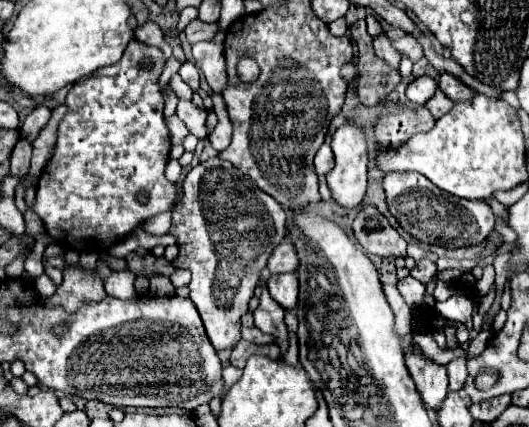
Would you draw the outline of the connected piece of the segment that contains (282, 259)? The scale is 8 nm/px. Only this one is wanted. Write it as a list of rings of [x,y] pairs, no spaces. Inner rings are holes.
[[[283,240],[283,242],[273,250],[273,254],[271,254],[269,262],[267,262],[267,268],[269,268],[271,274],[295,272],[295,270],[297,270],[297,256],[295,256],[293,246]]]

